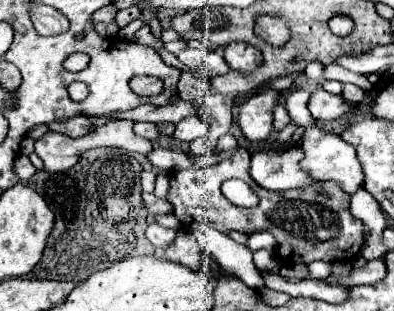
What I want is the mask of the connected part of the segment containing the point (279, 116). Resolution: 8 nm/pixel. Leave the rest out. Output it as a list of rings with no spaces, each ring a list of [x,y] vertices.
[[[280,103],[280,105],[276,107],[276,111],[274,111],[274,129],[276,129],[276,131],[282,131],[288,123],[290,123],[290,115],[288,115],[286,107]]]

